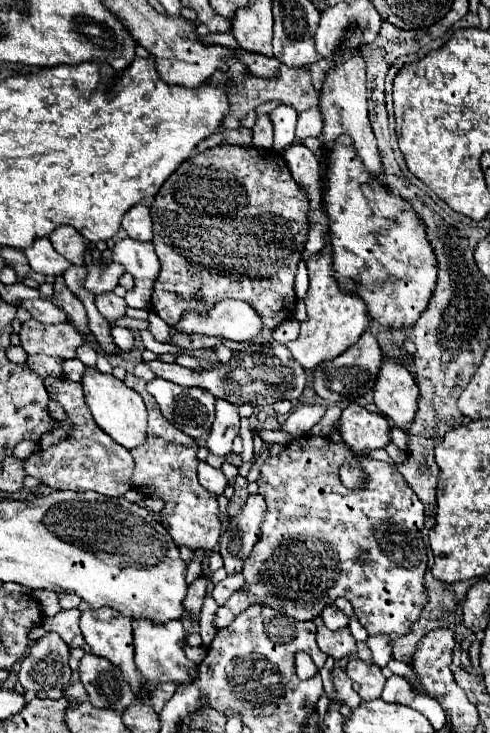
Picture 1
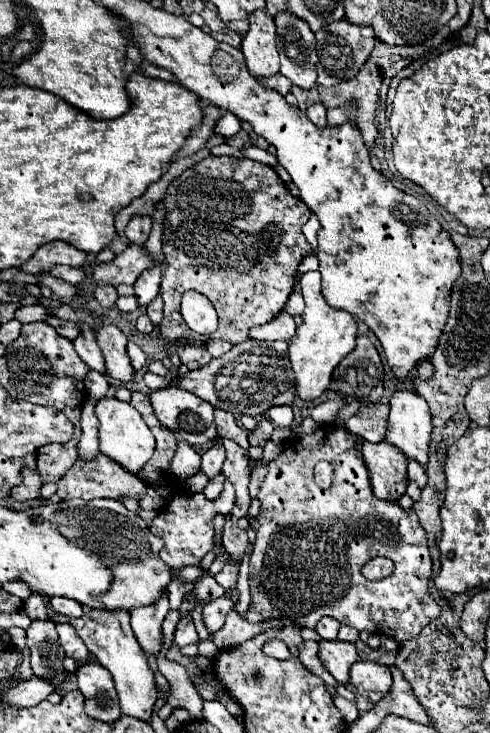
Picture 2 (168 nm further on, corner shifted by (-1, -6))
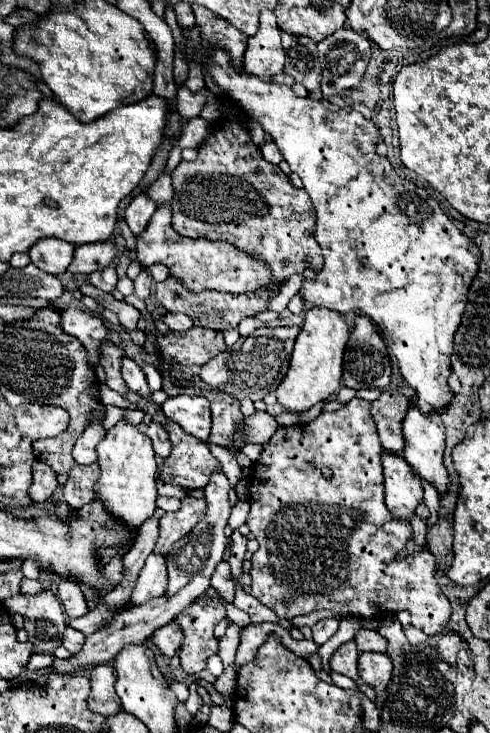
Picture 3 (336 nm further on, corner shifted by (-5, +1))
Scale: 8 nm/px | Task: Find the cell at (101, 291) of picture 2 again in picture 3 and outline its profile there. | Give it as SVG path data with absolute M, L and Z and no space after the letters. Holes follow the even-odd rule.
M107 267L107 269L99 269L99 271L95 271L95 273L89 273L87 279L89 279L91 285L95 285L95 287L107 291L107 293L115 291L115 285L117 285L115 267Z

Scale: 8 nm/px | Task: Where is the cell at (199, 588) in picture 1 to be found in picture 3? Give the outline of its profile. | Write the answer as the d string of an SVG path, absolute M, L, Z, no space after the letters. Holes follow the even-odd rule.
M169 623L169 625L165 625L163 629L157 629L157 631L151 635L151 641L155 643L155 647L159 649L159 653L161 653L163 657L171 659L171 657L177 653L181 641L183 641L183 633L181 633L181 629L177 627L177 623Z

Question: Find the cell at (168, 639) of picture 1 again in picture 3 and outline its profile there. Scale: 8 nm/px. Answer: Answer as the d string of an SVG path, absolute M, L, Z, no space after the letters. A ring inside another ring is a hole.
M151 553L139 571L137 585L133 589L133 605L141 605L151 597L161 597L167 589L167 565L165 557L159 553Z

